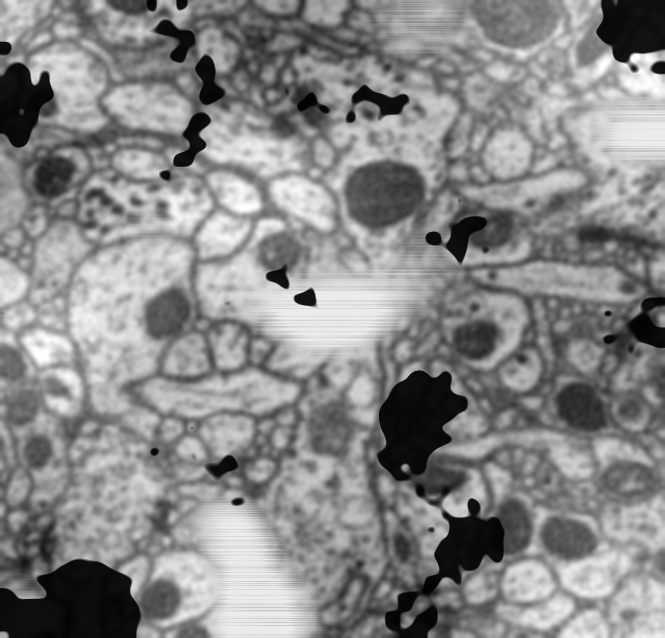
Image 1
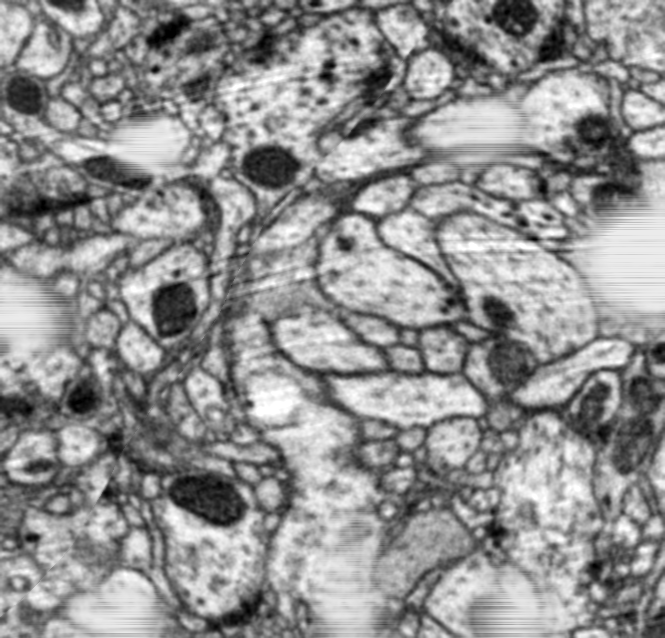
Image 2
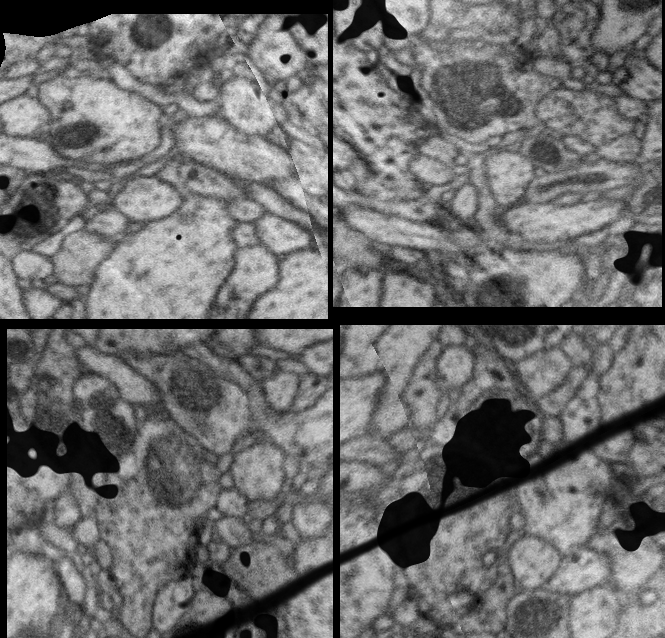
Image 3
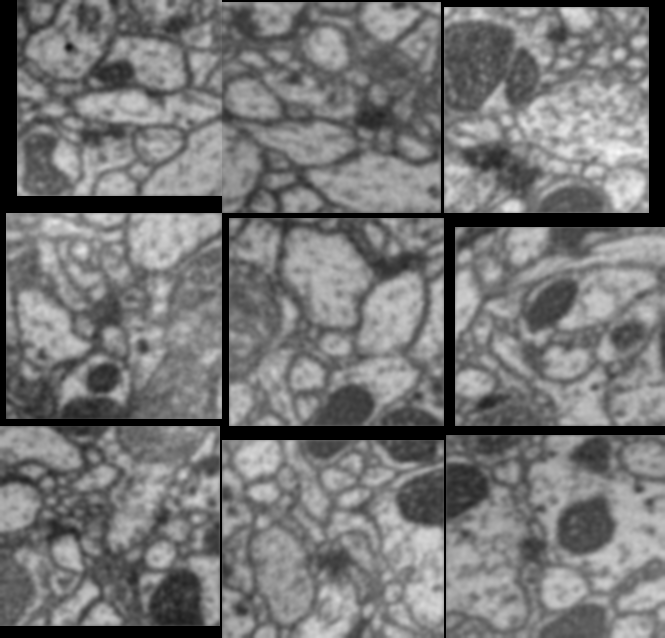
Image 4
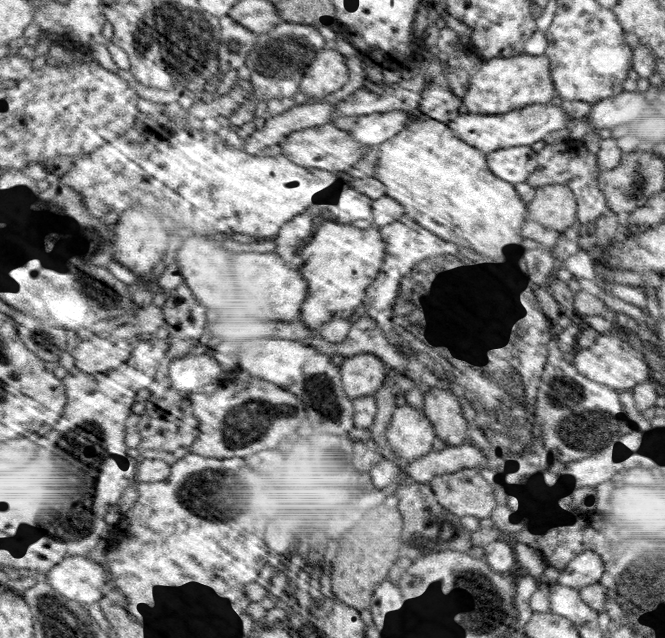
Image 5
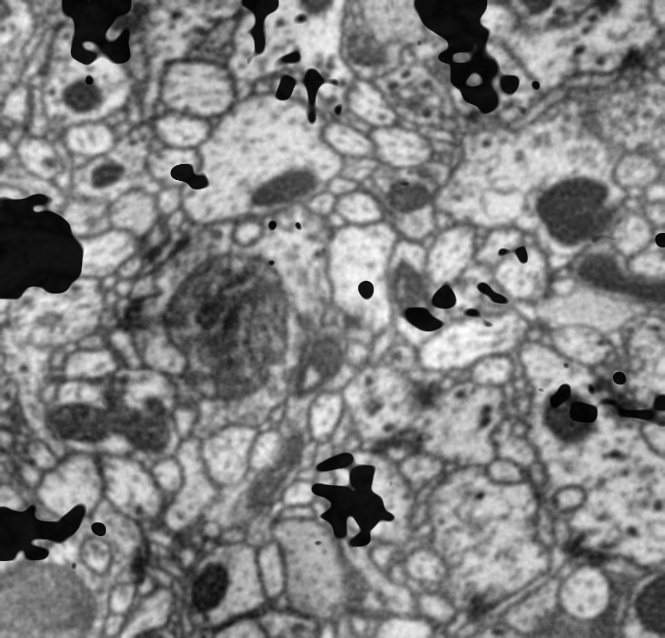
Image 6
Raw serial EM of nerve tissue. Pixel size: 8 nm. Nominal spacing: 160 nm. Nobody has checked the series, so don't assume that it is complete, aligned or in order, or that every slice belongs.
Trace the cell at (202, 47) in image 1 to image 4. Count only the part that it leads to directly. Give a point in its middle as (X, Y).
(246, 98)

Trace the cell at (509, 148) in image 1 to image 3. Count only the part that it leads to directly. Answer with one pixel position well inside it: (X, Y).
(510, 173)

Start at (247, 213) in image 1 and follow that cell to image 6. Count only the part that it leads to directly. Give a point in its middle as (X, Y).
(360, 208)

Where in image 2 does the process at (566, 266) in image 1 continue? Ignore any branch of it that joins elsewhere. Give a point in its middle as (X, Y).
(91, 255)

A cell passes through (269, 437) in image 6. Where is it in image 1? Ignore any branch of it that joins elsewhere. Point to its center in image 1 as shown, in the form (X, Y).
(228, 436)

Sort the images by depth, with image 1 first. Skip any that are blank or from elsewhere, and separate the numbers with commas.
1, 2, 3, 4, 5, 6

